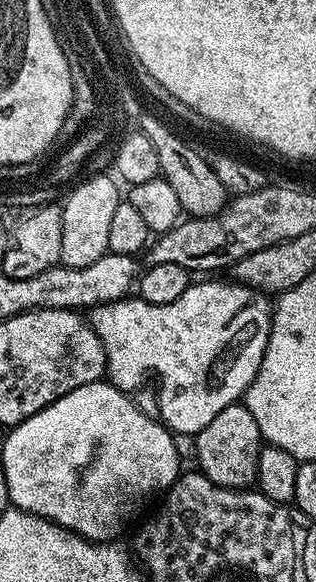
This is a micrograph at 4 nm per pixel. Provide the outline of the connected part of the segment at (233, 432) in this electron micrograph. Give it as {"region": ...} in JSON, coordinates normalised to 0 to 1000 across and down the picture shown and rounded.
{"region":[[[744,694],[709,701],[668,725],[649,727],[620,746],[623,782],[636,813],[687,835],[722,842],[775,844],[801,837],[816,825],[816,785],[835,765],[835,754],[797,708],[772,694]]]}

